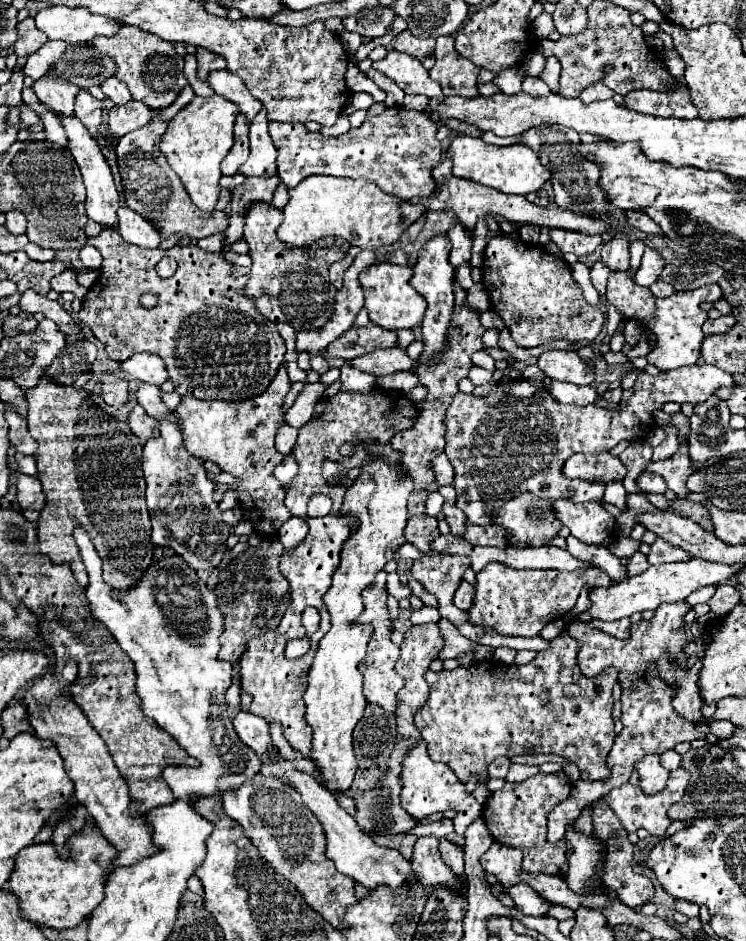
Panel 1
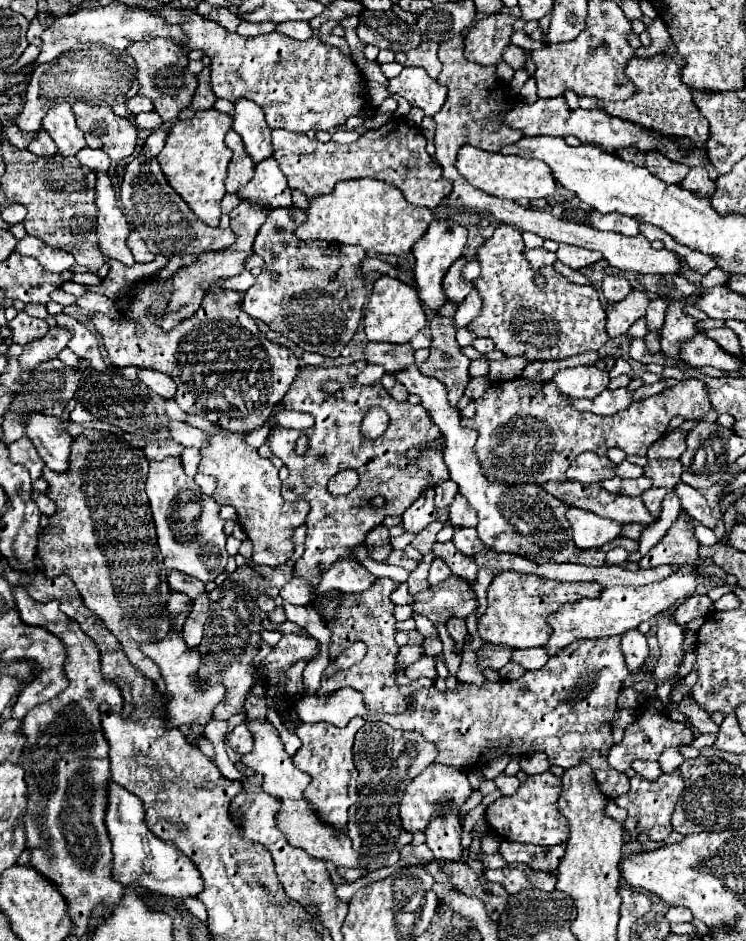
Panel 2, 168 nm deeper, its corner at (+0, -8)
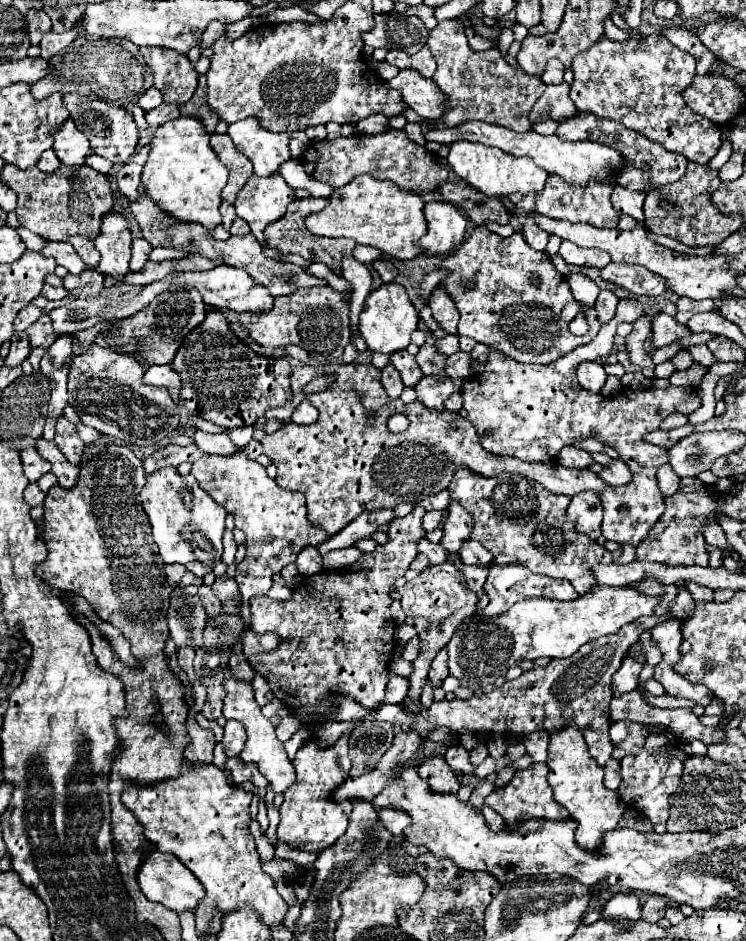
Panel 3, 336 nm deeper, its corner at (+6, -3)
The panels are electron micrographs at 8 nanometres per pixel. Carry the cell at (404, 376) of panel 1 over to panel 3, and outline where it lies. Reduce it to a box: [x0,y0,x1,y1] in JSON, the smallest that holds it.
[382,365,404,399]

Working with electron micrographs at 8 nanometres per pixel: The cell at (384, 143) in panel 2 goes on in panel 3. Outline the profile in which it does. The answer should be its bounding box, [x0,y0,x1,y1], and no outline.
[300,129,448,195]

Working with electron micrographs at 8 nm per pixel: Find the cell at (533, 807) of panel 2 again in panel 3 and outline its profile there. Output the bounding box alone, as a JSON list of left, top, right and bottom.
[486,763,568,829]

